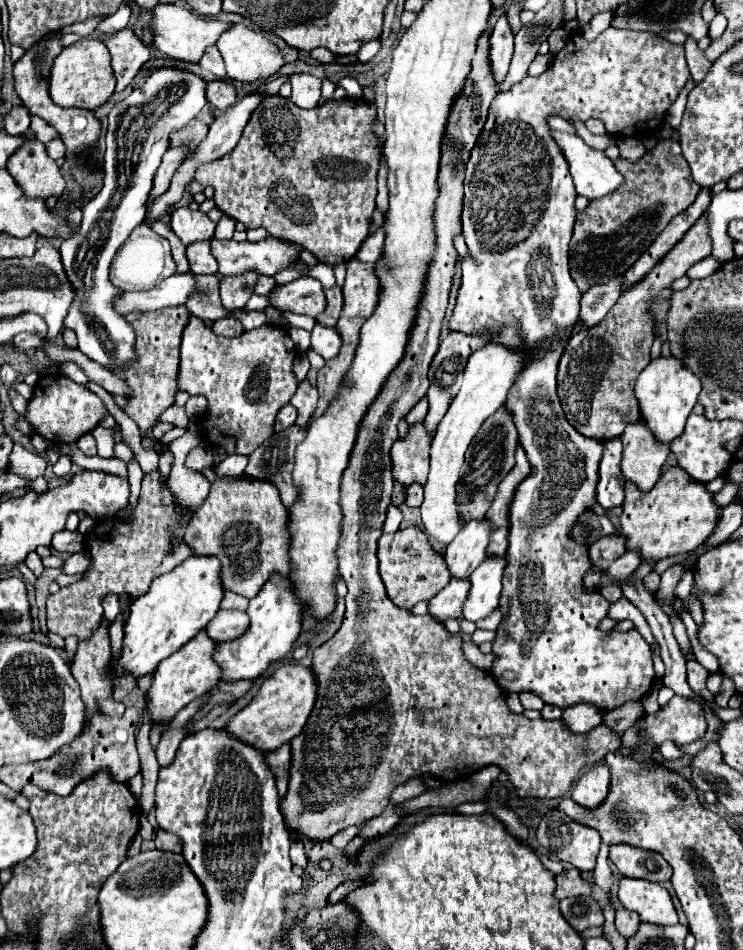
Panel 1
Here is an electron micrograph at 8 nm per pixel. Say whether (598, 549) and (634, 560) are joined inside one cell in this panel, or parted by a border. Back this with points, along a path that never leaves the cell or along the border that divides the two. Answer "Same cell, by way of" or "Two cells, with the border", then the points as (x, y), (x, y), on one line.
Two cells, with the border (604, 572), (616, 559), (619, 559), (622, 555), (624, 555), (624, 553), (627, 550)

